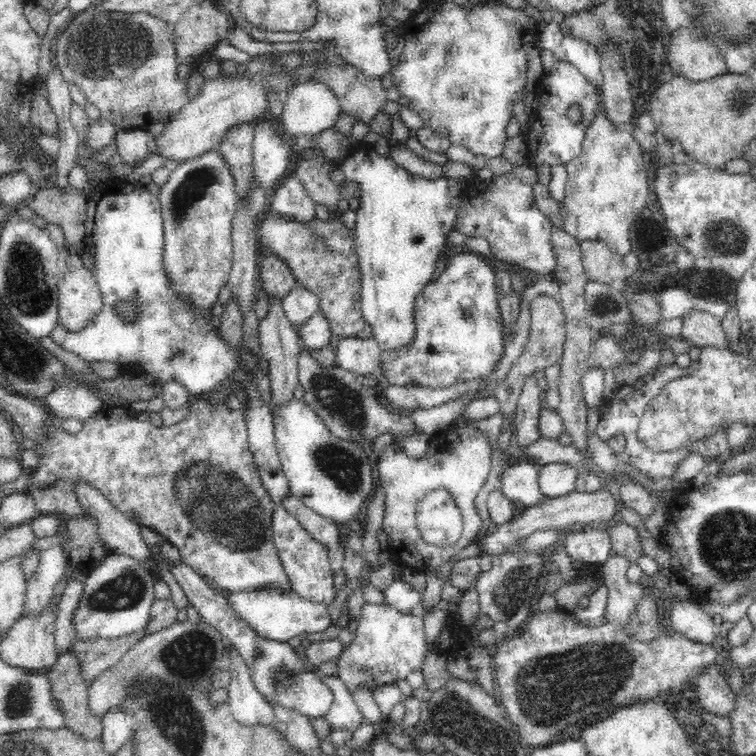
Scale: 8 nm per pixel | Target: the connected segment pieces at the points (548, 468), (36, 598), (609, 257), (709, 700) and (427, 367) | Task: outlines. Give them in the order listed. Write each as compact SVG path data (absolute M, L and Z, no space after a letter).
M565 463L542 465L538 469L538 484L541 493L550 498L558 498L575 490L578 469Z
M52 547L41 551L36 571L26 586L26 602L22 615L35 617L51 602L54 586L58 584L60 576L64 576L66 566L61 548Z
M584 240L579 243L582 264L588 281L610 284L614 280L628 278L623 256L600 240Z
M716 662L699 675L695 690L704 711L724 718L733 712L734 692L729 686L726 672L720 671Z
M460 252L452 255L448 266L438 279L429 282L416 297L414 316L415 339L413 343L399 350L382 351L382 375L390 386L426 386L426 388L448 388L452 384L482 380L493 376L494 365L504 356L504 328L500 328L500 316L496 312L495 268L490 268L486 259L474 252Z

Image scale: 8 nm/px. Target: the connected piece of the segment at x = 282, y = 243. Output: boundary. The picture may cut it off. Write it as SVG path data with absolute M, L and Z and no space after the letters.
M266 209L258 221L259 247L279 256L291 268L297 284L318 297L319 310L329 321L334 338L372 337L372 327L362 314L361 272L354 230L346 227L338 216L325 221L314 219L311 222L298 224Z

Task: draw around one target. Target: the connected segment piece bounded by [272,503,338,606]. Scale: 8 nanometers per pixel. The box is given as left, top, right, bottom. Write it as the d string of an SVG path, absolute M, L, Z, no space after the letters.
M275 503L272 512L272 532L279 559L296 593L304 599L328 606L338 592L334 588L334 574L324 545L314 540L300 521L280 503Z

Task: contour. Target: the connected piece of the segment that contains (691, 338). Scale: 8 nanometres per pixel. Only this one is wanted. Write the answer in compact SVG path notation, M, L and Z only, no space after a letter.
M693 311L691 314L684 315L680 338L687 341L690 345L698 348L706 346L717 346L724 350L730 349L730 342L726 337L726 332L722 329L721 322L710 313L704 311Z

